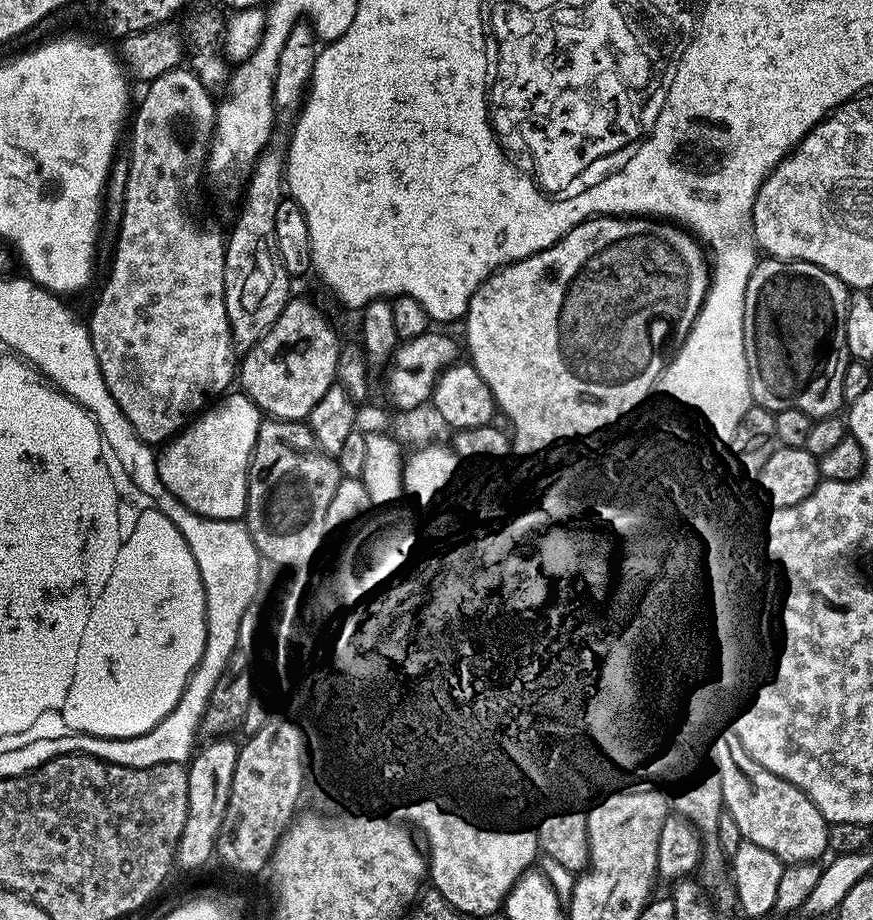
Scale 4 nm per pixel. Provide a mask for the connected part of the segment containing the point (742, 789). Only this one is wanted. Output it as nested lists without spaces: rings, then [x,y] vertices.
[[[724,730],[711,737],[710,763],[722,782],[724,811],[734,818],[743,839],[763,846],[784,865],[819,861],[828,847],[828,819],[810,802],[810,798],[798,786],[770,774],[766,766],[754,762],[742,746],[738,734]]]

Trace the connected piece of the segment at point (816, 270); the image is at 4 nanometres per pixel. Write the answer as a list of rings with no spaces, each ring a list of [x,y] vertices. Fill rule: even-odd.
[[[764,258],[757,263],[755,270],[750,274],[750,282],[746,282],[746,302],[744,303],[744,353],[748,363],[748,381],[753,401],[761,408],[768,408],[772,413],[778,413],[787,408],[802,410],[802,414],[810,414],[813,420],[821,420],[823,416],[835,416],[845,407],[843,398],[843,379],[850,361],[846,346],[846,310],[848,309],[848,285],[834,274],[822,270],[822,266],[814,266],[810,262],[801,260],[778,260]]]

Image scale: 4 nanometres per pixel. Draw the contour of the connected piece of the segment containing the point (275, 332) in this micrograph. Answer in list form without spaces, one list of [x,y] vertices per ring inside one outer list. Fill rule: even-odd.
[[[289,299],[288,304],[278,314],[278,322],[270,326],[270,330],[251,349],[243,353],[238,364],[238,388],[245,396],[249,396],[265,417],[283,421],[307,421],[310,410],[322,402],[322,394],[330,390],[336,383],[336,367],[342,349],[340,336],[332,329],[330,321],[316,304],[308,300]]]

